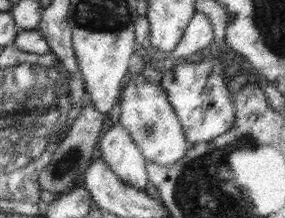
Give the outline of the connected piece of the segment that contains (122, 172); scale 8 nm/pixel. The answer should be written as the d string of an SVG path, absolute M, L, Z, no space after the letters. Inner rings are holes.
M108 125L103 135L100 137L101 158L109 168L121 179L126 185L136 189L145 189L148 183L148 174L145 168L147 159L142 155L138 146L133 142L130 134L119 125Z

